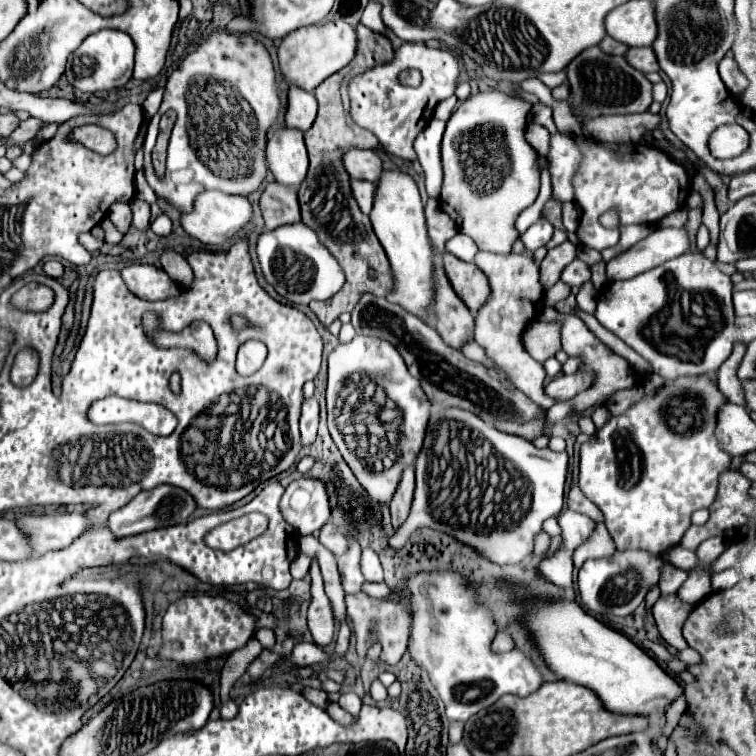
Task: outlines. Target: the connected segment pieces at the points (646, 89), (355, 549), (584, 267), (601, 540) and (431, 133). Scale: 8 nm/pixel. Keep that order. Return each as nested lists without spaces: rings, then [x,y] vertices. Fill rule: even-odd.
[[[599,47],[585,49],[567,65],[567,79],[571,85],[571,107],[575,115],[619,115],[619,113],[643,113],[651,105],[653,85],[643,73],[633,69],[625,57],[605,55]]]
[[[349,535],[349,549],[341,557],[337,557],[345,593],[359,593],[365,581],[359,567],[359,557],[361,557],[361,545]]]
[[[575,259],[573,263],[569,263],[563,269],[563,273],[561,273],[561,281],[567,283],[567,285],[571,285],[571,287],[581,287],[585,281],[589,281],[589,277],[591,277],[589,265],[583,263],[583,261],[579,261],[579,259]]]
[[[597,525],[597,529],[593,531],[595,535],[591,535],[591,541],[585,541],[577,551],[575,551],[575,567],[579,569],[587,559],[601,559],[601,557],[611,557],[617,547],[609,535],[609,531],[605,529],[605,525]]]
[[[431,119],[431,123],[415,139],[415,153],[425,171],[425,185],[429,197],[439,197],[443,171],[441,171],[441,137],[445,121]]]

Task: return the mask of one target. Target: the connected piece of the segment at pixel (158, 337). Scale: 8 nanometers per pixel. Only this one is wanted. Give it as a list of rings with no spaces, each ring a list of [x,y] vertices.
[[[147,313],[143,321],[145,321],[145,329],[149,331],[149,335],[153,337],[153,341],[159,347],[183,347],[183,349],[191,349],[191,351],[199,353],[199,357],[205,363],[213,363],[215,361],[217,341],[215,341],[213,331],[211,331],[211,327],[207,323],[199,321],[199,323],[193,323],[191,329],[185,329],[181,333],[174,333],[157,329],[157,317],[153,313]]]

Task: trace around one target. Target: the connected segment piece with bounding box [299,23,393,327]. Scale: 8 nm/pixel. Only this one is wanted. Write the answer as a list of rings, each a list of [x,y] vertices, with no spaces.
[[[359,23],[355,27],[358,36],[358,47],[355,51],[355,59],[341,69],[339,73],[327,77],[317,89],[315,97],[319,103],[319,115],[313,123],[313,127],[305,133],[305,145],[309,151],[309,173],[305,181],[299,187],[299,203],[301,203],[301,221],[311,227],[319,241],[331,251],[331,255],[337,259],[337,263],[343,267],[345,273],[345,285],[327,301],[315,301],[309,303],[311,311],[319,317],[319,321],[329,327],[341,313],[353,311],[355,303],[359,301],[359,295],[371,293],[377,297],[385,297],[387,291],[393,287],[393,275],[389,267],[389,259],[379,243],[379,239],[373,233],[371,221],[367,215],[363,215],[353,199],[351,187],[349,187],[349,175],[341,163],[341,155],[349,149],[358,147],[360,149],[375,149],[379,141],[373,133],[354,126],[350,115],[350,100],[347,91],[349,79],[357,75],[359,71],[371,69],[375,65],[387,63],[393,59],[393,45],[387,35],[379,35],[371,31],[369,27],[363,27]]]

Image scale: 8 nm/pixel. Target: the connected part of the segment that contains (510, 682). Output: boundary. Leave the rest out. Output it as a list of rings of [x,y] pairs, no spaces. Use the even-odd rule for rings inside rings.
[[[433,571],[433,573],[417,573],[405,581],[405,587],[411,591],[413,597],[413,629],[409,639],[411,657],[423,669],[427,669],[431,683],[435,685],[437,693],[445,703],[445,713],[451,721],[467,721],[481,709],[491,707],[501,695],[519,695],[525,697],[541,687],[543,677],[531,665],[531,661],[521,651],[507,651],[507,653],[493,653],[491,641],[495,637],[495,623],[491,615],[475,601],[471,591],[465,587],[465,579],[453,571]]]

